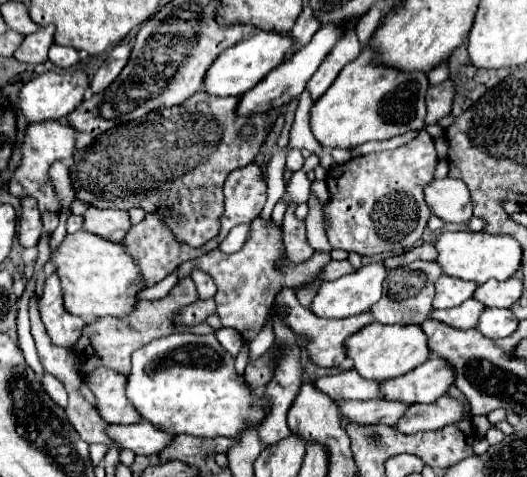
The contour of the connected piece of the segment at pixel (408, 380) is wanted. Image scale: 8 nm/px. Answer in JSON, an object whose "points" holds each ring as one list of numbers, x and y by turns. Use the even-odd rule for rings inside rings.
{"points":[[432,357,402,377,382,381,380,389,388,401,434,403,438,397,444,397,452,385,454,367,442,361,442,357]]}

